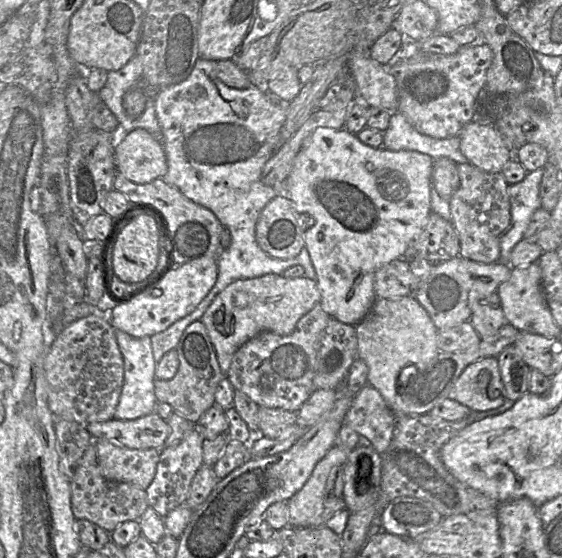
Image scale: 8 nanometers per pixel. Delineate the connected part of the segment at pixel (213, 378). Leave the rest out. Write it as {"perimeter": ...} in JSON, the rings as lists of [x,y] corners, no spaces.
{"perimeter":[[[200,320],[184,330],[175,349],[179,358],[178,371],[171,380],[156,378],[155,396],[158,403],[169,404],[175,413],[197,424],[202,415],[215,404],[215,391],[226,375],[220,369],[214,345]]]}

